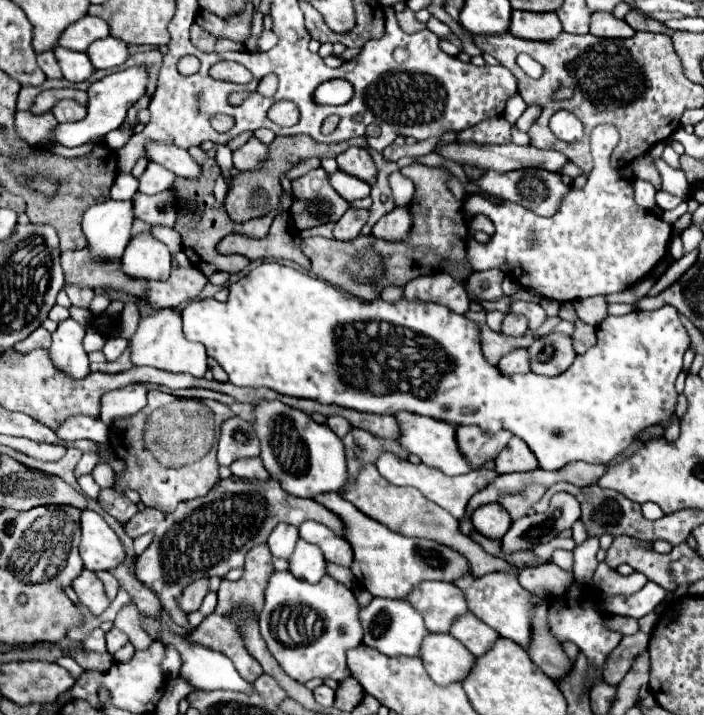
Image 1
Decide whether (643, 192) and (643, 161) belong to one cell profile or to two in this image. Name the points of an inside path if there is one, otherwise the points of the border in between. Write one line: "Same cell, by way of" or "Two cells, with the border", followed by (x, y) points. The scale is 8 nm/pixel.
Two cells, with the border (633, 179), (647, 180), (648, 182), (651, 182), (654, 185), (654, 188), (656, 188), (657, 191)

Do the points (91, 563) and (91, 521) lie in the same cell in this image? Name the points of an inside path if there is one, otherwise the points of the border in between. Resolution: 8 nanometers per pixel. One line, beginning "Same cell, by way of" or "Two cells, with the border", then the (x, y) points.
Same cell, by way of (94, 542)

